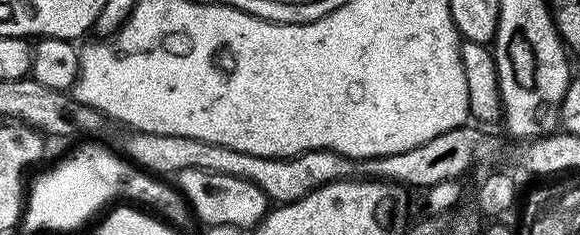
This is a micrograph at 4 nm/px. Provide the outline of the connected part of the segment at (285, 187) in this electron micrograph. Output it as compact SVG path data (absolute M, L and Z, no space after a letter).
M466 124L459 128L451 128L451 132L434 136L432 140L427 140L427 144L419 144L419 148L407 148L407 152L382 158L360 160L348 158L334 150L308 150L295 155L294 158L264 158L239 152L235 148L227 148L223 144L195 140L191 136L167 136L142 130L128 135L130 138L125 142L124 153L140 169L154 176L169 176L165 174L177 176L183 170L210 170L223 176L239 176L259 187L270 203L284 204L299 200L320 186L339 182L343 178L396 182L398 186L406 188L414 188L413 186L428 188L440 182L461 180L457 178L463 177L476 162L489 162L501 154L500 140L484 134L481 130L484 129Z

